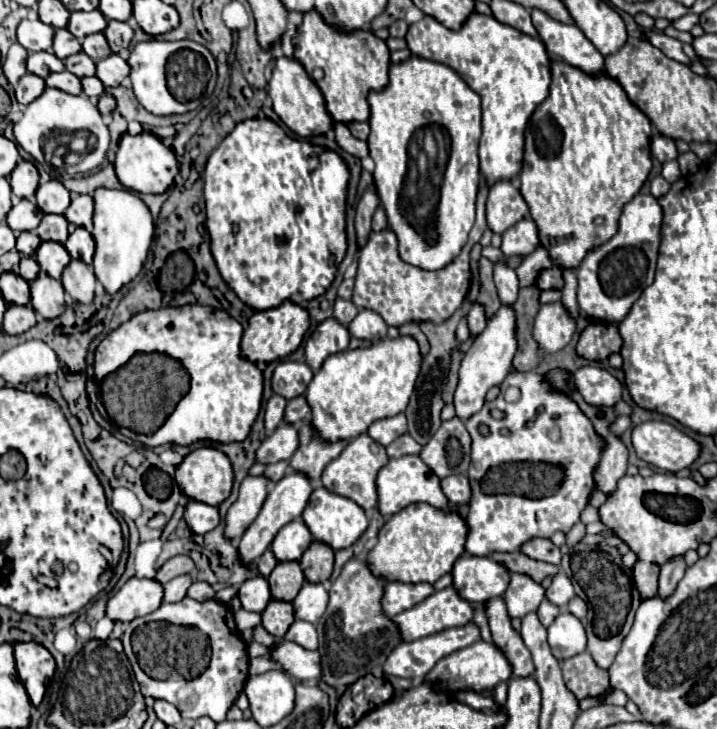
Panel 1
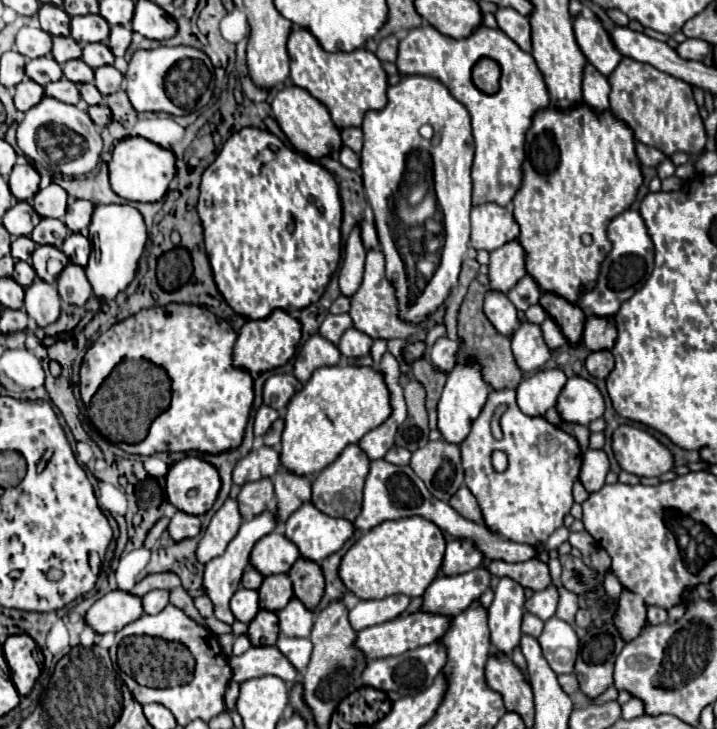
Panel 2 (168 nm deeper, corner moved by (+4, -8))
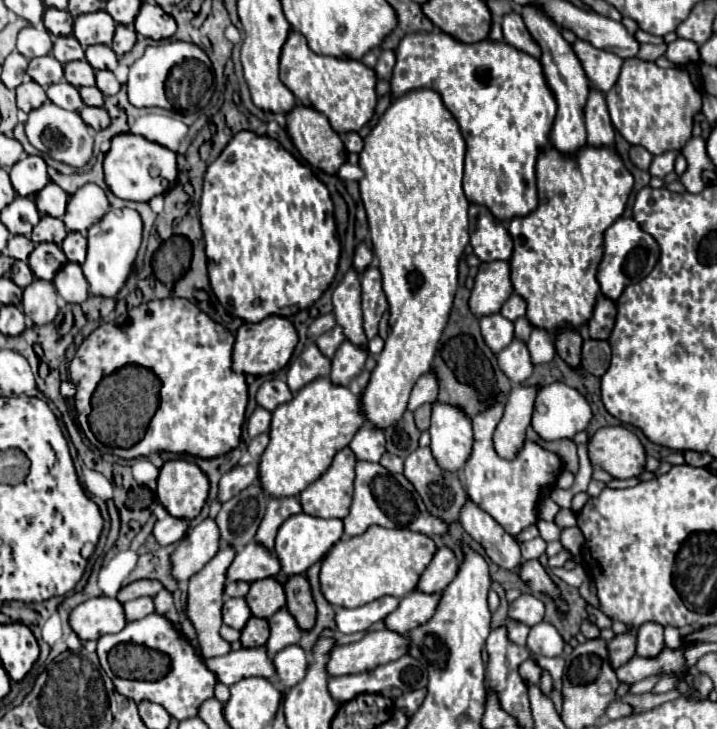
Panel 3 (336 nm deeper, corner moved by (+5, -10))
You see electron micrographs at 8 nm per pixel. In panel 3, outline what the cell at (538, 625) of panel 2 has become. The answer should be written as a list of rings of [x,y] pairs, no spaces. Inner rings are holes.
[[[507,620],[505,626],[507,626],[507,638],[509,638],[513,644],[517,644],[517,646],[525,646],[529,628],[523,626],[521,622],[511,622],[511,620]]]

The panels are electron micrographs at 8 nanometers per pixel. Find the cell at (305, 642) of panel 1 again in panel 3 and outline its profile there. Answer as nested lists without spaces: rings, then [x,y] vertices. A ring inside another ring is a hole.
[[[293,644],[283,648],[275,658],[273,658],[275,674],[281,680],[281,684],[289,690],[295,684],[299,684],[305,678],[307,672],[307,656],[301,646]]]

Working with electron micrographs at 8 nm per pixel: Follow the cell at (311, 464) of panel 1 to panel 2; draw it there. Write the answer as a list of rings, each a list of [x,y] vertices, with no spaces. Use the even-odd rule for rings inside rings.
[[[284,466],[278,470],[278,474],[272,476],[276,498],[278,498],[278,512],[280,512],[280,528],[290,518],[294,510],[298,510],[304,502],[312,496],[312,478],[310,476],[298,476],[286,470]]]

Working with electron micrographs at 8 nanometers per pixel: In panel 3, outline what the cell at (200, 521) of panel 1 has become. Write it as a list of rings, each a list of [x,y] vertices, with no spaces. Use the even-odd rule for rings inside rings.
[[[173,516],[157,520],[157,524],[153,528],[153,536],[161,546],[169,546],[169,544],[179,542],[185,536],[185,532],[187,532],[187,520],[173,518]]]

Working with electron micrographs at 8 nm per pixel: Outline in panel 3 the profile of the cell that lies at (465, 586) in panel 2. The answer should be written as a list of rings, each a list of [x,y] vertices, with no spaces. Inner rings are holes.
[[[413,590],[411,594],[403,596],[397,610],[385,616],[385,628],[397,634],[405,634],[407,630],[427,622],[431,614],[435,614],[435,602],[439,602],[439,594],[423,594]]]

